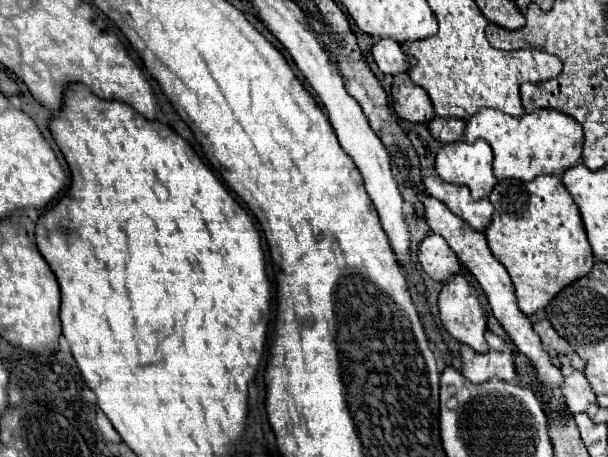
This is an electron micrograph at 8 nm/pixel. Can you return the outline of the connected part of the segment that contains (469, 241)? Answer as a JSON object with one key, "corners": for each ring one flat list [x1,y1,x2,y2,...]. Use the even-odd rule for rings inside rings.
{"corners":[[415,188,415,194,419,196,419,200,423,202,425,206,425,220,429,224,429,228,435,232,435,234,441,234,447,244,451,246,451,250,457,254,459,262,477,278,477,282,481,284,489,304,491,304,491,310,493,310,493,316,497,318,497,322,505,328,505,332,509,334,509,338,513,340,513,344,517,346,517,350,521,354,525,354,533,366,535,366,535,372,537,372,537,378,541,382,541,392,543,392,543,400,545,404,553,410,553,412,559,412,559,408,563,408,565,400,563,400,563,394,561,394,561,370,557,366,551,364,547,352,543,350,541,346,541,340,539,336,535,336,533,332,533,326,529,322,529,318,519,310,517,306,517,300,515,300,515,292,513,292,513,284,511,284,511,278,505,270,505,266,491,254,489,246,487,246,487,240,481,232,477,232,475,228,471,228,469,224,465,224,459,216,455,216,443,202,439,202,437,198,429,196,429,194,421,194,417,188]]}

